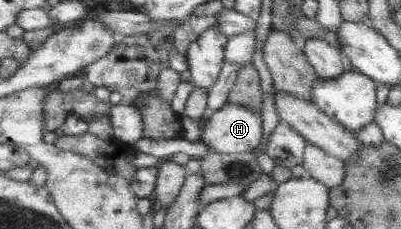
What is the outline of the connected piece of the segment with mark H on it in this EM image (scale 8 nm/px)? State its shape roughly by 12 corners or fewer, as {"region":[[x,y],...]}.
{"region":[[228,103],[200,138],[218,153],[257,149],[262,113]]}

